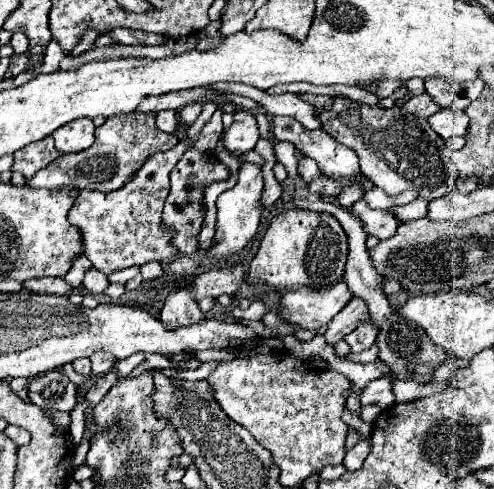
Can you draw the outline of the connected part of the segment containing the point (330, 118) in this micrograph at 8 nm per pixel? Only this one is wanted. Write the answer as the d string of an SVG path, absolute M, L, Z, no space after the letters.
M336 97L330 111L318 111L322 127L336 137L342 145L356 151L360 157L360 171L390 197L398 197L402 191L416 189L418 197L432 201L448 195L456 189L458 169L452 163L444 163L440 153L444 139L440 139L426 119L408 117L400 113L400 107L380 109L370 107L348 97Z

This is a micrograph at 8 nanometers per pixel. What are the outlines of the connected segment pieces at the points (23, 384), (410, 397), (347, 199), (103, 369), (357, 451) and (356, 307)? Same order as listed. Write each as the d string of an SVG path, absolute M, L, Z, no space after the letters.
M12 379L10 381L10 389L22 399L28 403L28 379Z
M392 378L392 389L396 403L405 403L418 400L424 397L432 396L436 393L445 391L448 388L448 382L420 385L413 380L400 380Z
M348 185L348 187L344 187L344 191L340 191L338 203L340 203L342 207L350 209L350 205L352 205L354 201L362 199L362 197L364 197L364 189L362 189L362 185Z
M94 353L90 357L92 361L92 375L102 375L102 373L108 373L116 361L116 357L110 355L110 353Z
M364 439L364 441L358 441L348 453L346 453L346 457L344 457L344 467L346 467L346 471L358 471L360 467L362 467L362 463L364 463L364 459L366 459L366 455L368 455L368 445L370 445L370 439Z
M354 297L330 323L328 329L324 333L326 343L334 345L334 339L344 339L352 329L356 329L360 319L370 319L368 317L368 307L364 305L364 301L360 301L358 297Z

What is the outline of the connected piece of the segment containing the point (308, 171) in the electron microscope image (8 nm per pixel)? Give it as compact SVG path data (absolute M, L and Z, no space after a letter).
M308 157L298 163L298 171L300 171L300 175L302 175L302 179L304 179L306 185L312 183L312 181L316 181L316 179L320 179L320 169L318 169L316 161L312 161Z

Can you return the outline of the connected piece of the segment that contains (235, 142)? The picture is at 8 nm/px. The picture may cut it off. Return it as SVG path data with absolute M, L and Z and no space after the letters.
M236 111L234 123L230 125L230 129L224 131L224 147L230 153L240 155L244 151L254 149L258 139L260 139L260 133L258 133L256 117L250 111Z

